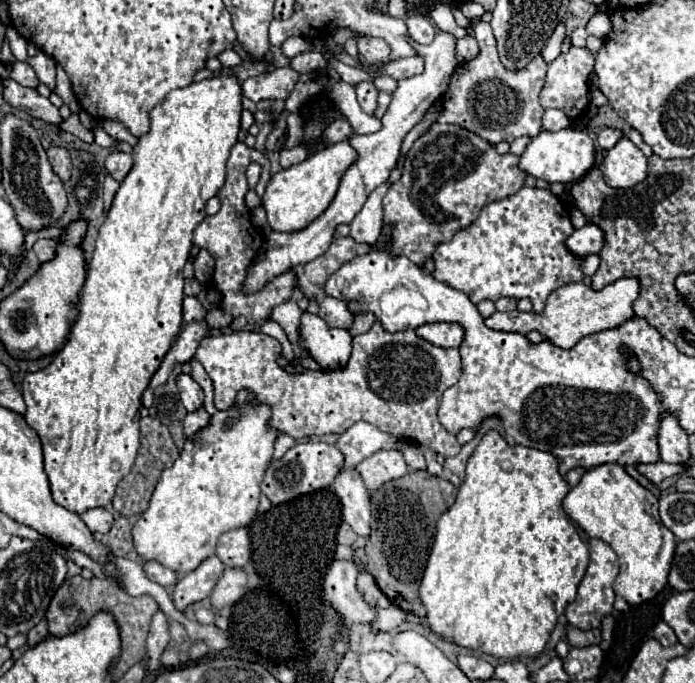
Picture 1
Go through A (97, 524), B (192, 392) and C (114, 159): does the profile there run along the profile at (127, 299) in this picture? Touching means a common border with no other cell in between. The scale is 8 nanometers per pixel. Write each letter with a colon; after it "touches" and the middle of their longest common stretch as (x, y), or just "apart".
A: touches (91, 508)
B: apart
C: touches (131, 167)

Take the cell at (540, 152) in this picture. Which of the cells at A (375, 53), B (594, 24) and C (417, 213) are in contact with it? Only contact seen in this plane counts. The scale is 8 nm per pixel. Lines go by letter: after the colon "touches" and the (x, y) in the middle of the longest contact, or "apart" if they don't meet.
A: apart
B: apart
C: touches (520, 168)

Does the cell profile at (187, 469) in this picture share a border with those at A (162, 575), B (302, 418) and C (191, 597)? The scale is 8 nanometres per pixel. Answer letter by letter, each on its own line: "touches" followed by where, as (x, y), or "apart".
A: touches (162, 564)
B: touches (253, 406)
C: touches (196, 566)

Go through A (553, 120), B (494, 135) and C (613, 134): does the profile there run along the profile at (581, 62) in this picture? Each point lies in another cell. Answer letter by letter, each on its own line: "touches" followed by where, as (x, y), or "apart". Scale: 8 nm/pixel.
A: touches (562, 111)
B: touches (542, 88)
C: apart

